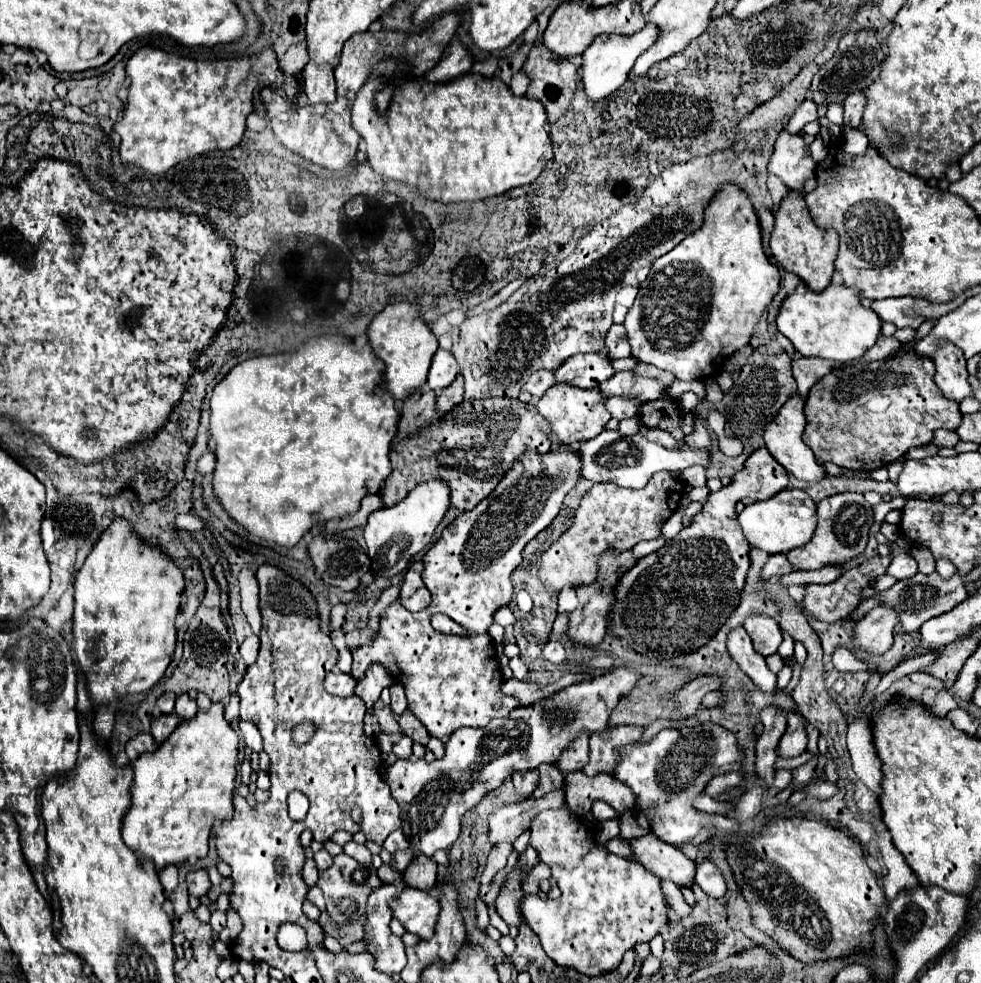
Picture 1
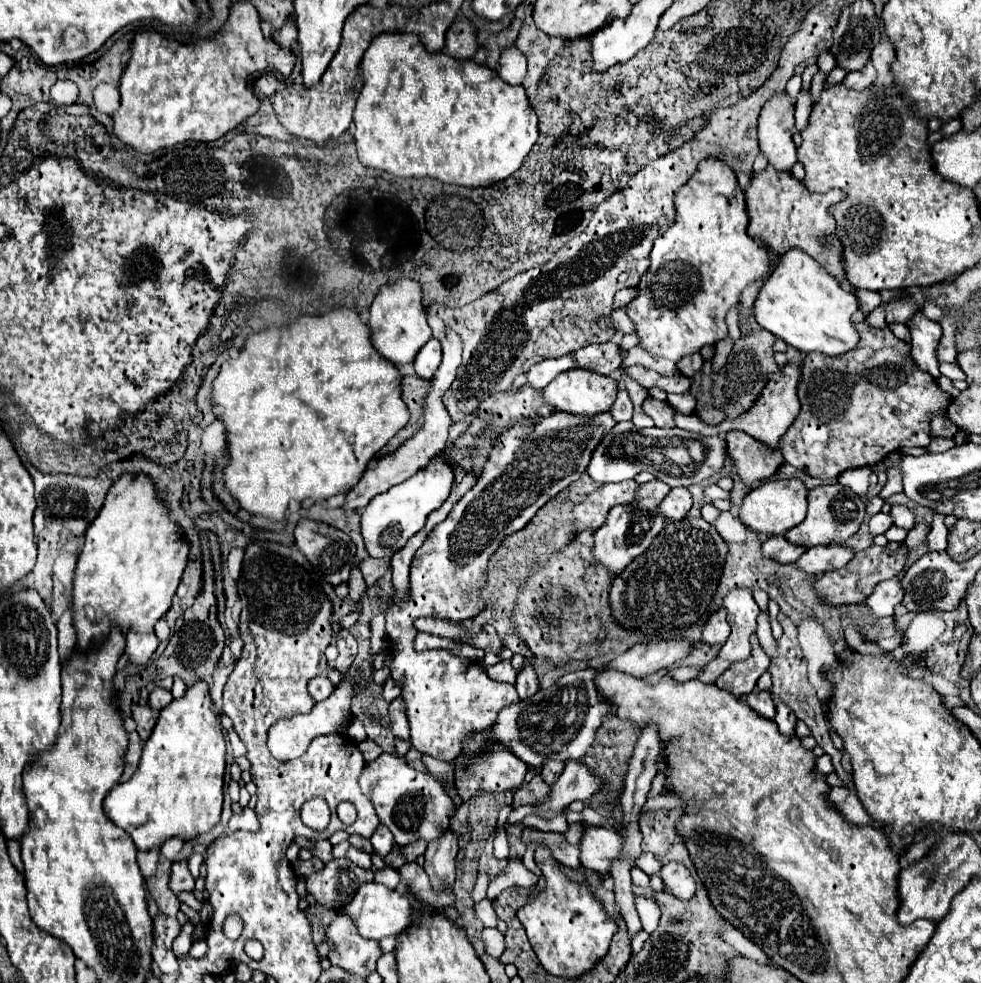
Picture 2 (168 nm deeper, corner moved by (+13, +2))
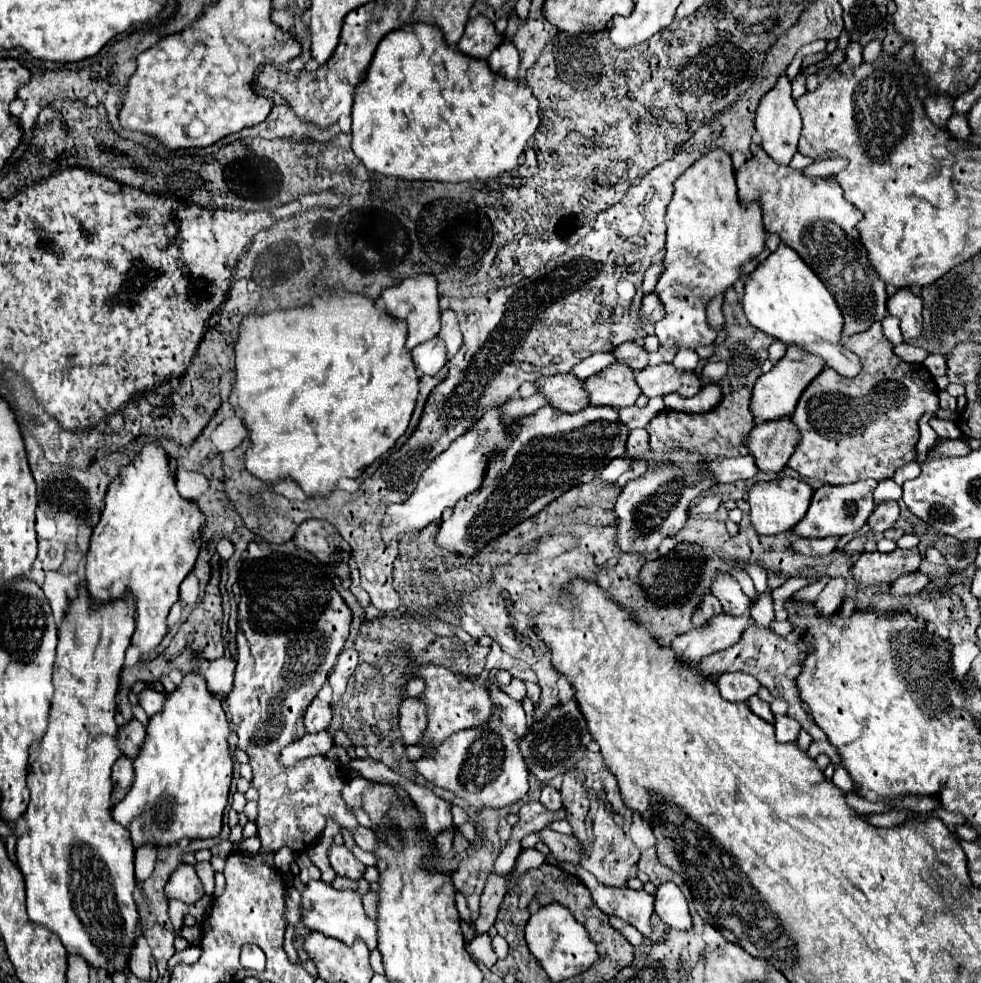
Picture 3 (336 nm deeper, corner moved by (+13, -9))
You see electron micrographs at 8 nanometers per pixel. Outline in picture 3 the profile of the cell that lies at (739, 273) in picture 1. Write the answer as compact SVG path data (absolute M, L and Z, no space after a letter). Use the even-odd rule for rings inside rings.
M714 150L702 156L702 160L694 162L674 182L674 198L668 204L666 226L668 226L668 236L666 236L664 272L660 274L658 284L654 288L658 300L666 310L666 316L656 324L656 336L660 344L666 348L696 350L696 346L700 344L708 346L714 344L716 340L716 330L708 324L708 316L706 316L708 302L718 294L726 294L726 290L732 288L734 282L742 276L742 264L756 258L766 248L762 214L758 212L758 204L750 204L750 208L742 208L742 204L738 204L732 160L722 150Z

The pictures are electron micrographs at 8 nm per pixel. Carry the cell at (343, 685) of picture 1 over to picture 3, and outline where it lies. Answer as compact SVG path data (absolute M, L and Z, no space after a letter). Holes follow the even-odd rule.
M314 698L312 704L310 704L308 710L306 710L306 716L304 716L306 732L326 730L326 728L330 726L330 720L332 720L330 704L324 702L324 700L320 700L320 698Z

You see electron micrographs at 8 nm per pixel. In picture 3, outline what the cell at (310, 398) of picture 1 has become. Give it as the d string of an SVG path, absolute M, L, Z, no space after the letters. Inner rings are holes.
M324 294L314 298L306 308L278 310L264 316L248 316L240 326L240 338L234 346L236 352L236 378L232 388L234 406L240 410L240 418L250 432L250 446L246 448L244 462L246 470L274 486L278 480L292 478L308 496L328 496L340 478L358 478L362 472L378 460L382 454L394 448L396 440L406 432L410 416L414 412L416 396L418 396L418 374L414 364L410 364L410 352L406 352L406 324L398 324L398 320L390 320L384 310L378 310L376 304L362 296L346 296L338 298L334 294Z

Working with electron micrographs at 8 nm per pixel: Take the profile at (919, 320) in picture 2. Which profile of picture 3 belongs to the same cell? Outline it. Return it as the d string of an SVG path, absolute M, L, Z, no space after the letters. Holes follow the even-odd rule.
M908 288L898 290L888 300L888 312L890 316L900 318L900 330L904 336L904 342L916 340L922 336L922 298L910 292Z

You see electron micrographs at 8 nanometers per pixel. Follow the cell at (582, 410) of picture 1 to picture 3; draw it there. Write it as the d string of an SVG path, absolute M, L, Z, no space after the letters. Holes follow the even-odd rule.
M612 364L602 372L584 380L584 392L588 394L588 406L634 406L642 394L634 382L634 372L624 364Z

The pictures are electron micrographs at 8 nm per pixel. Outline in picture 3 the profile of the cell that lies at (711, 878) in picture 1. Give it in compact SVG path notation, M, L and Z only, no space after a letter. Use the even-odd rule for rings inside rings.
M664 882L656 890L656 914L670 924L672 928L686 930L690 928L690 912L688 912L688 900L684 892L674 882Z

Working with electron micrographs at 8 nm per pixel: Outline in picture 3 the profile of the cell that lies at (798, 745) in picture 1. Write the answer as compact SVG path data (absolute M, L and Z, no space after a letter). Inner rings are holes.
M776 716L774 728L778 742L796 742L796 736L800 732L800 724L790 716Z

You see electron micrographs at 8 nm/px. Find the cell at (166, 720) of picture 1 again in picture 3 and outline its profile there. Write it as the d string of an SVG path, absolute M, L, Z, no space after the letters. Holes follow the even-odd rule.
M130 720L118 732L120 750L122 750L124 756L130 756L130 758L138 756L144 740L146 740L146 726L142 722L138 722L138 720Z

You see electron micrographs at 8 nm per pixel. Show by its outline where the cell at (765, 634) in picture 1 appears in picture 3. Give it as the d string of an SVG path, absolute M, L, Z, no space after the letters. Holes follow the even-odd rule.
M718 576L712 584L712 594L722 602L724 612L730 616L744 616L752 604L732 576Z

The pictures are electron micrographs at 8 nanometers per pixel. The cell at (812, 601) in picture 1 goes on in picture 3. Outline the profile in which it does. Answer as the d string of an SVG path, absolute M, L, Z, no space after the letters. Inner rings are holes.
M918 548L900 550L882 554L882 552L864 552L852 566L852 580L858 588L894 584L900 576L916 572L920 566Z

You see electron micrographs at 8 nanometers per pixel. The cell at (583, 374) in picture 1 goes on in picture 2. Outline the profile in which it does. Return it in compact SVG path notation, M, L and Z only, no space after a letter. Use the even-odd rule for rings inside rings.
M608 341L608 343L594 343L584 349L578 349L574 351L574 357L578 359L576 367L588 367L602 375L614 375L622 365L624 351L616 343Z

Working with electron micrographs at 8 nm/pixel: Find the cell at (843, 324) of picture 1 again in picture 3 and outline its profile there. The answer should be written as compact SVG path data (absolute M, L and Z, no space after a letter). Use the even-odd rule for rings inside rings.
M780 244L778 250L772 252L752 272L750 282L746 282L742 306L748 322L764 334L772 336L774 340L822 356L826 366L834 368L846 378L852 378L860 372L858 356L846 350L840 342L844 316L838 310L834 296L792 248Z

